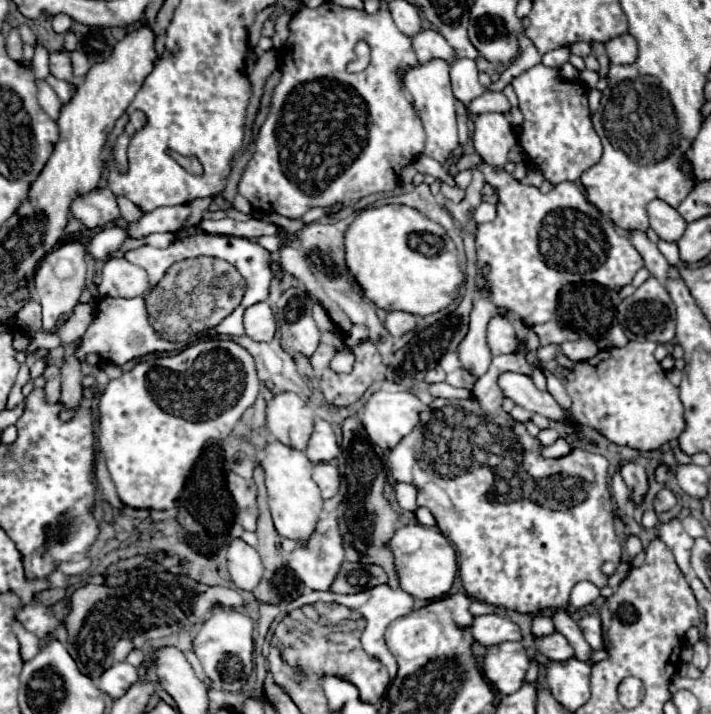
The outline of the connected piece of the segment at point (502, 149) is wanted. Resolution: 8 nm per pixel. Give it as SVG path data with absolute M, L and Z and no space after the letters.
M479 114L473 130L473 146L477 154L495 170L505 168L509 150L515 146L517 136L511 122L503 114Z

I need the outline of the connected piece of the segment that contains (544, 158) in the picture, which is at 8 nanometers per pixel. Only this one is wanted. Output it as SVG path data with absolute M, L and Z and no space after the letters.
M537 64L535 68L529 68L521 76L517 76L511 86L525 116L519 142L527 154L527 160L553 184L579 180L579 176L603 154L599 136L591 126L587 88L581 82L561 80L557 68L547 68L543 64Z

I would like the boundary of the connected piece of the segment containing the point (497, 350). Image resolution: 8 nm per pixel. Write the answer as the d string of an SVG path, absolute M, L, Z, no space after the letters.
M497 314L491 318L491 322L487 326L487 344L489 344L493 356L509 354L509 352L517 350L519 340L515 336L513 324L505 316Z

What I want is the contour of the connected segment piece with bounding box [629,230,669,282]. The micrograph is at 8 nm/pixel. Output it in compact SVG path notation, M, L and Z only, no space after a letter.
M639 230L629 232L629 240L637 248L637 252L643 256L645 268L651 272L651 276L665 282L669 278L669 264L665 256L659 252L659 248L645 236L645 232L639 232Z

